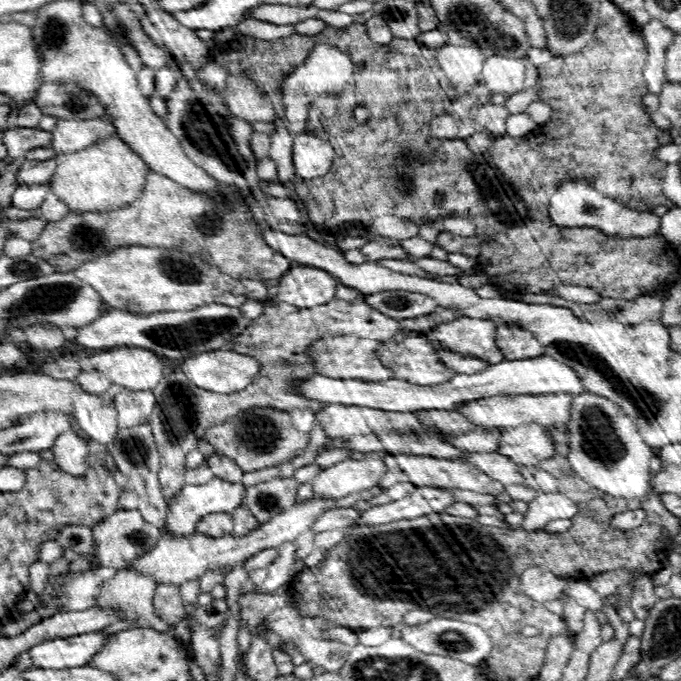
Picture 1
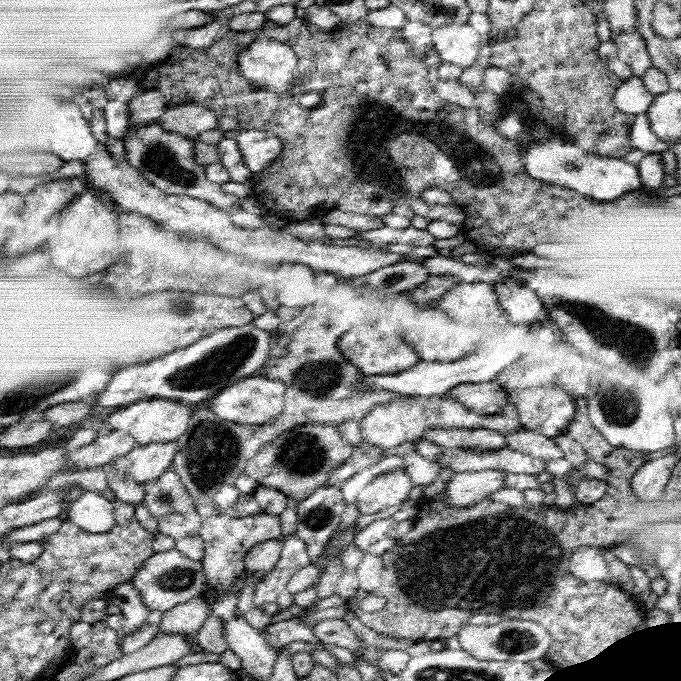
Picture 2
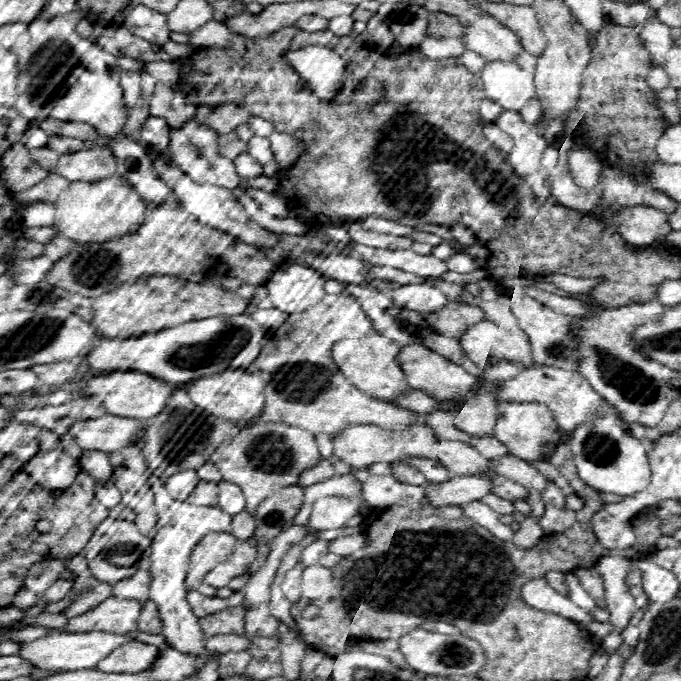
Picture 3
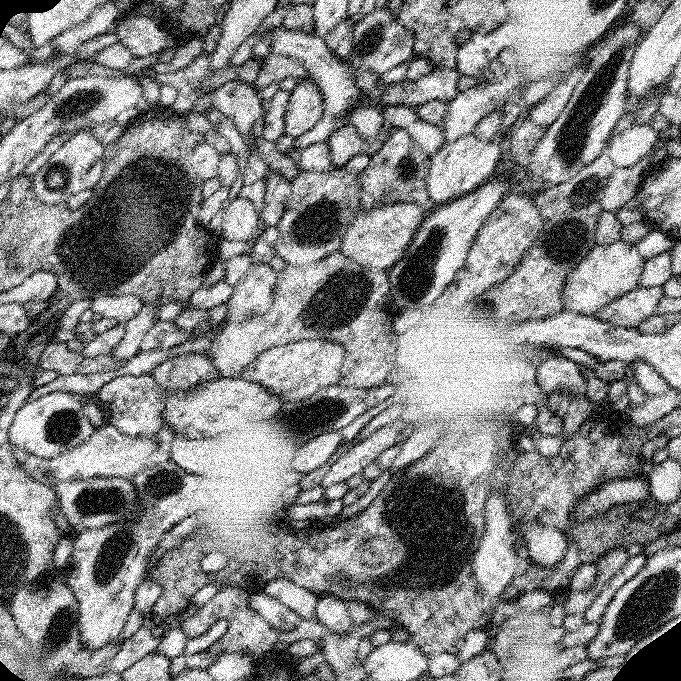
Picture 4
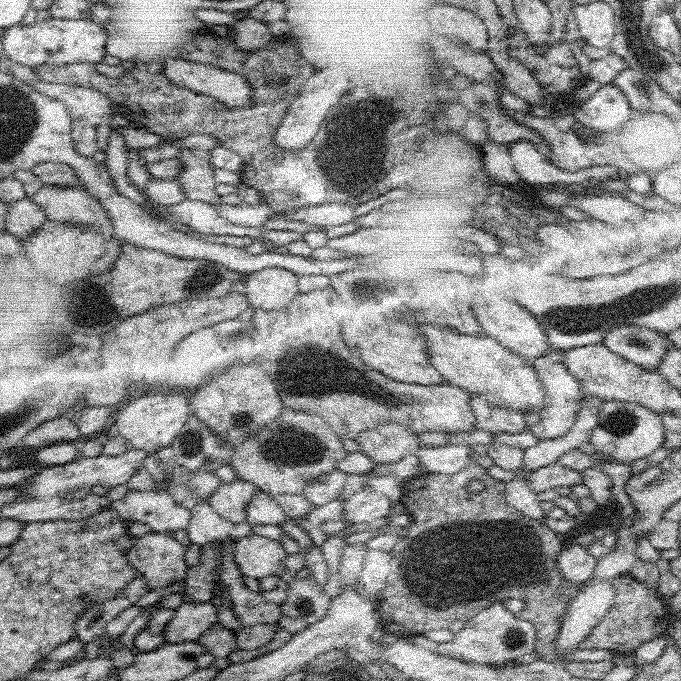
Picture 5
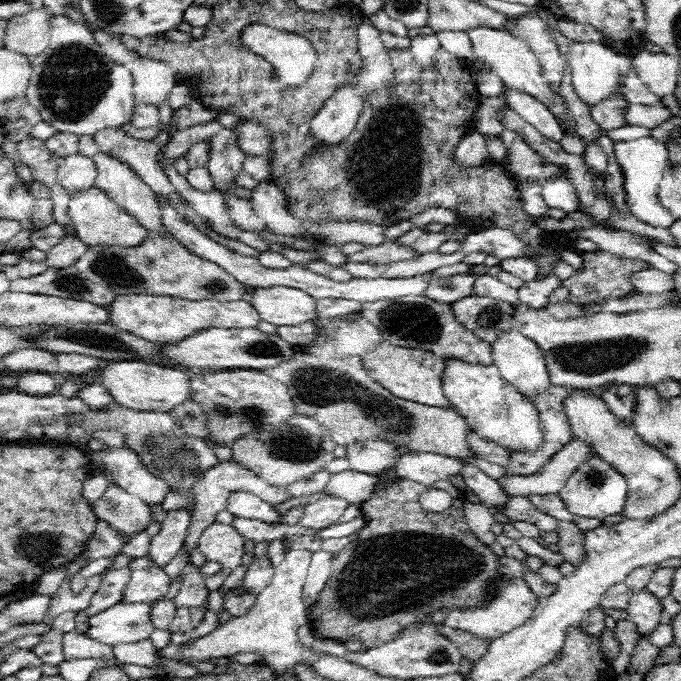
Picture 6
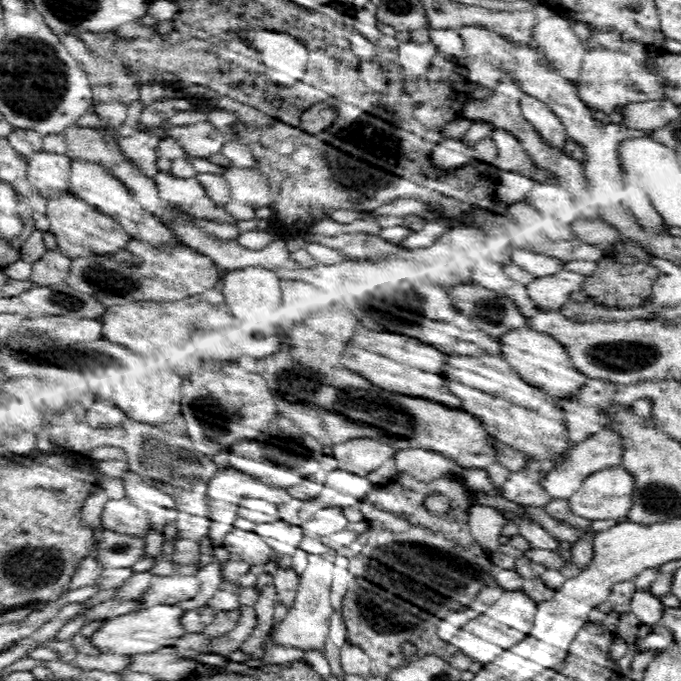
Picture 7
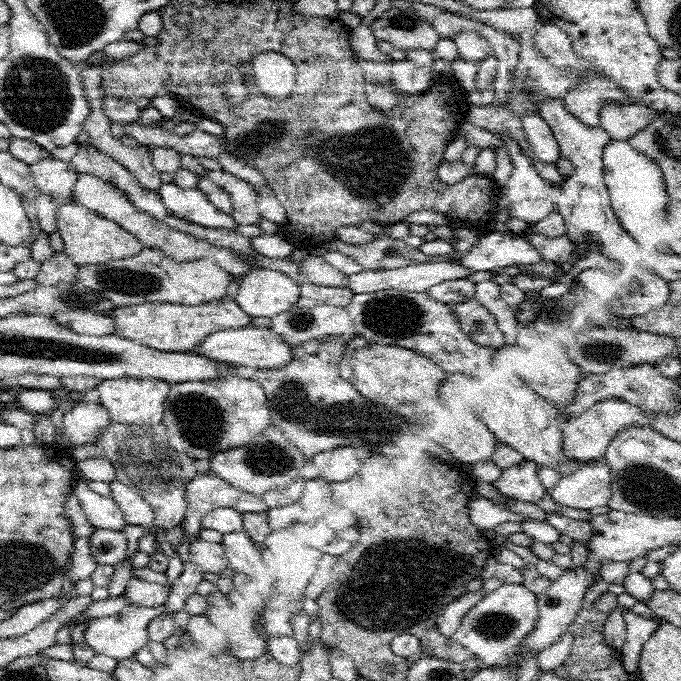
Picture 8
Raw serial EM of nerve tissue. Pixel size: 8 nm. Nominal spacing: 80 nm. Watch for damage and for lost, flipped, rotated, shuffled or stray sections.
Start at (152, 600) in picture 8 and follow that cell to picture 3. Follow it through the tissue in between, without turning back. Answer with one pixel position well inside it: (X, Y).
(114, 615)

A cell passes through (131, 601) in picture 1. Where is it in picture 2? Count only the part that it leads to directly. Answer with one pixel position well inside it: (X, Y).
(186, 620)

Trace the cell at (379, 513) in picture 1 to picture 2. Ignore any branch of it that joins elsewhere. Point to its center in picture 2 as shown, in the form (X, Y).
(465, 488)

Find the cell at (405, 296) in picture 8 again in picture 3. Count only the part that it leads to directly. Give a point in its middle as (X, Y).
(404, 327)

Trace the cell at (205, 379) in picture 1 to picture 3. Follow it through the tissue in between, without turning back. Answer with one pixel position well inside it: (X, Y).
(237, 394)

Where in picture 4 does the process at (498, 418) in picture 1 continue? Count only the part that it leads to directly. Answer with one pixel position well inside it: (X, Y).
(109, 452)

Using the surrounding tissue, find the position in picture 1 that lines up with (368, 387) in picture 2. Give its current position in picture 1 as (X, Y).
(335, 391)

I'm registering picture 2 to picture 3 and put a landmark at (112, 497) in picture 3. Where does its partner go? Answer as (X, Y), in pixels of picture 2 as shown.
(154, 526)

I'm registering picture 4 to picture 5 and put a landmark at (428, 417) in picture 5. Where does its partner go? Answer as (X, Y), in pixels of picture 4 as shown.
(235, 330)

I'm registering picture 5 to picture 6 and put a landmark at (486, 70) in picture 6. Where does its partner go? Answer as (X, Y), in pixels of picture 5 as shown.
(441, 48)

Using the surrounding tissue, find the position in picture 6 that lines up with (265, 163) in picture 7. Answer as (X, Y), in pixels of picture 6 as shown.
(276, 181)

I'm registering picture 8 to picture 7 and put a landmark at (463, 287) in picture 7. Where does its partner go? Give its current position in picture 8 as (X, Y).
(459, 304)

